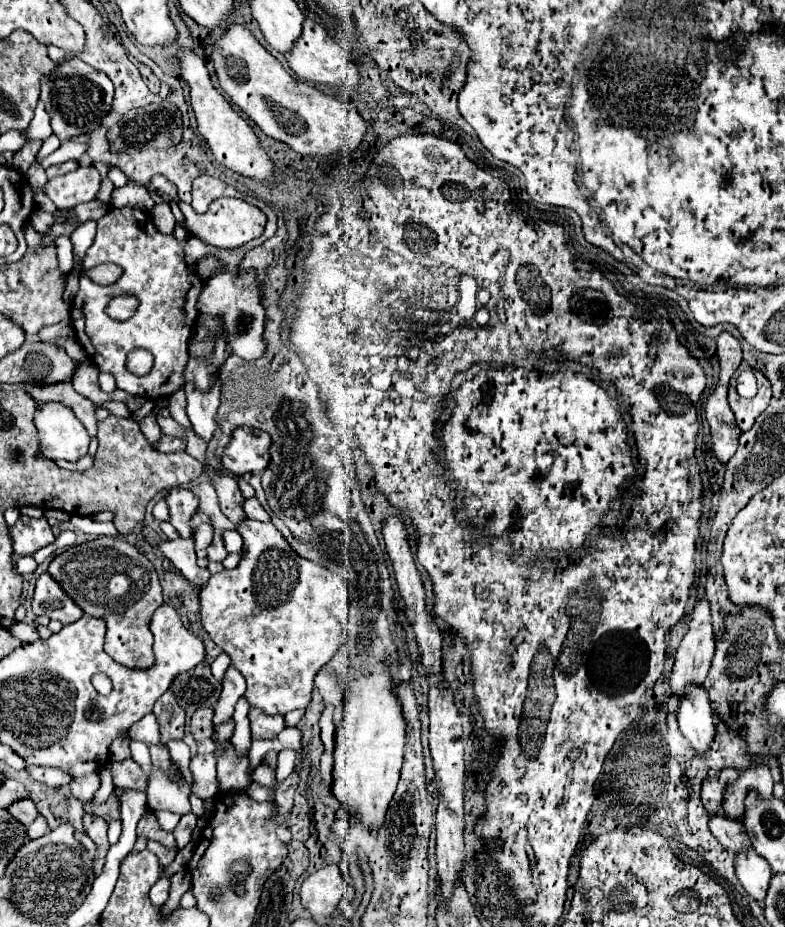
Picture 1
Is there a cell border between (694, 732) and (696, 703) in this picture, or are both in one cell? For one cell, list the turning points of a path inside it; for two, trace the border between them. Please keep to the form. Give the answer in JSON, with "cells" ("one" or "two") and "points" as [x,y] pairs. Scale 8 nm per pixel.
{"cells":"one","points":[[695,720]]}

